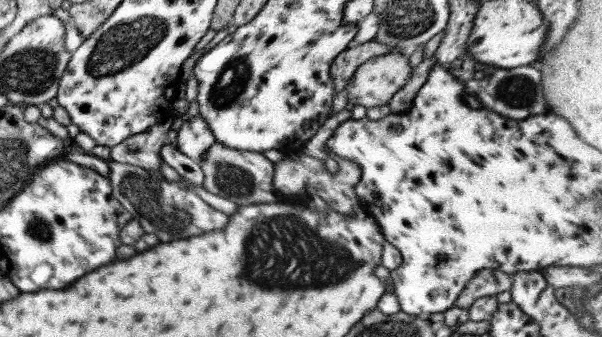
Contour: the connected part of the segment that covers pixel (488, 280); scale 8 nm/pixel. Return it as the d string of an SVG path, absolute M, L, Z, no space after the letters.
M480 269L470 277L462 291L458 293L454 306L468 308L477 298L497 298L500 294L509 292L510 287L512 287L510 275L498 270Z

